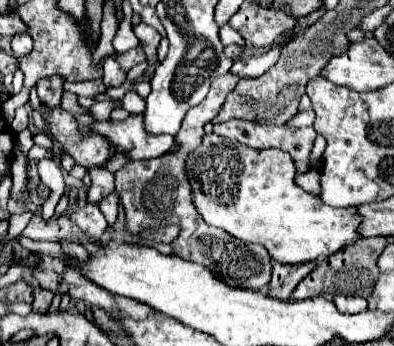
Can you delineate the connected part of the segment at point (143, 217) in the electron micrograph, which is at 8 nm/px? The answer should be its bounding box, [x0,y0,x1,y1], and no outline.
[115,75,271,289]

